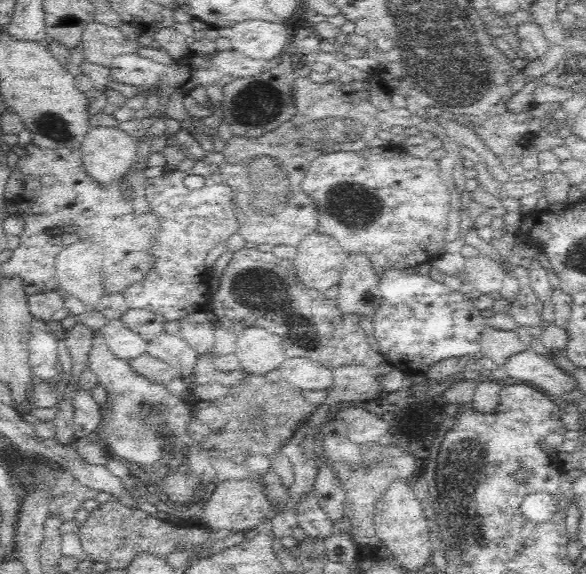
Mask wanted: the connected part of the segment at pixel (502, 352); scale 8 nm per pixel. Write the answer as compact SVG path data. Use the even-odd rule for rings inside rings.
M487 326L481 334L480 351L493 361L497 369L504 369L512 356L525 350L528 350L528 345L521 341L516 332L493 330Z

